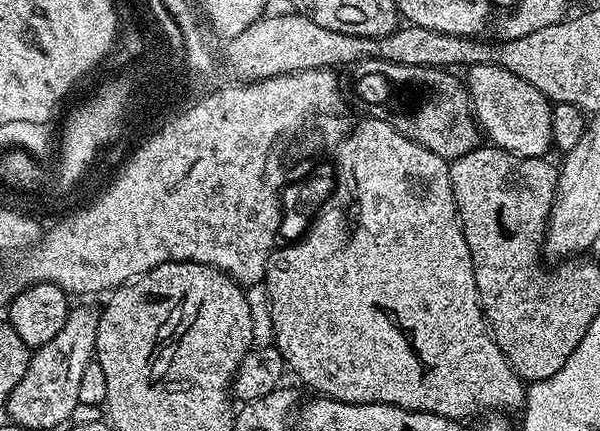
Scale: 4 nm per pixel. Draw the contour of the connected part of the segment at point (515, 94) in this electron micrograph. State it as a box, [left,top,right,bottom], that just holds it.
[467,63,553,158]

